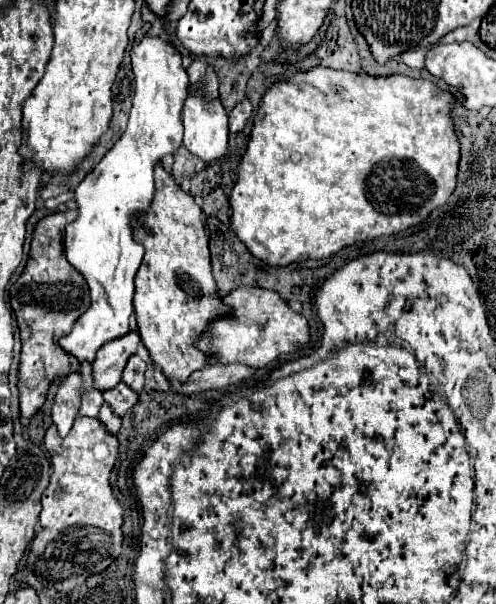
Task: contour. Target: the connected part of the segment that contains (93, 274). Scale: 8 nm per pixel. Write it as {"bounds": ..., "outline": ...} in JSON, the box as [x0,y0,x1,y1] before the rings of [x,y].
{"bounds":[60,37,188,361],"outline":[[[144,37],[138,47],[130,51],[132,71],[136,75],[136,93],[132,101],[130,121],[124,135],[114,143],[114,147],[104,155],[104,159],[84,177],[84,181],[76,187],[78,201],[78,217],[74,223],[66,227],[64,235],[64,251],[66,259],[84,275],[92,303],[88,311],[76,321],[72,331],[60,339],[64,351],[72,353],[78,361],[92,361],[96,351],[116,337],[122,337],[130,331],[130,315],[132,315],[132,297],[134,297],[134,275],[142,263],[144,247],[134,241],[132,221],[144,215],[154,197],[154,167],[162,163],[164,155],[174,155],[182,145],[182,105],[188,93],[188,75],[182,69],[180,53],[164,43],[158,37]]]}

